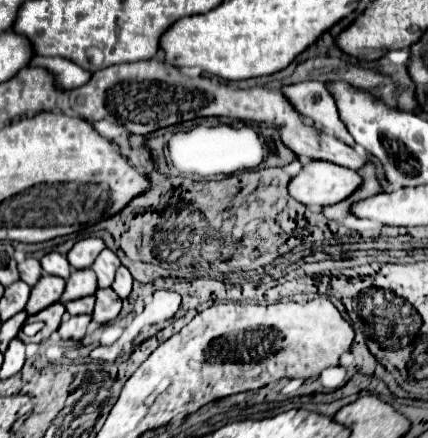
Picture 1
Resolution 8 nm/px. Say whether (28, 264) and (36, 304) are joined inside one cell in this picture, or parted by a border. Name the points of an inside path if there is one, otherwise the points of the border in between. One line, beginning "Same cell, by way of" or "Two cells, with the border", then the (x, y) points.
Two cells, with the border (31, 287), (36, 286), (39, 283), (39, 280), (41, 279), (41, 276), (43, 276), (44, 273)

